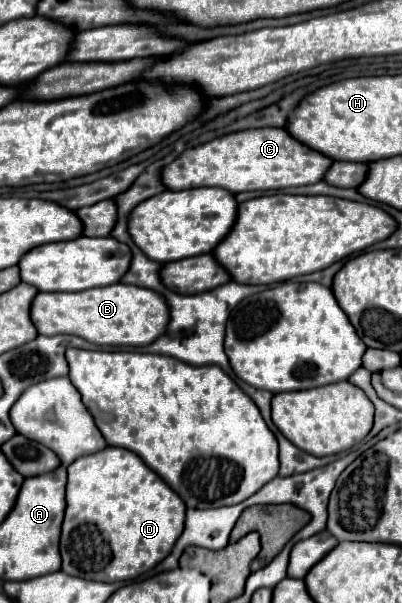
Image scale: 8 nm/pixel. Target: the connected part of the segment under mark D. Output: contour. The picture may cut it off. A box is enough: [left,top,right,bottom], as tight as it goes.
[60,447,186,581]

